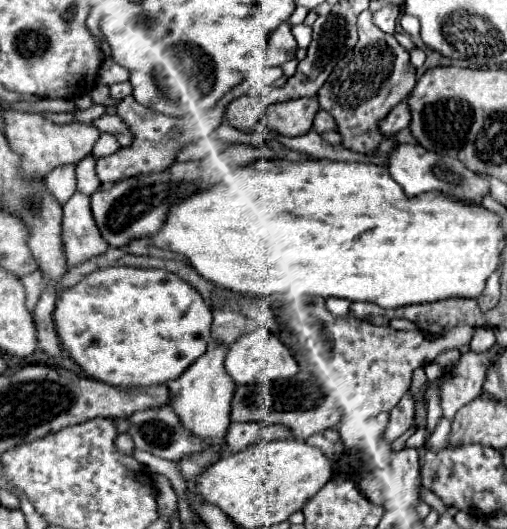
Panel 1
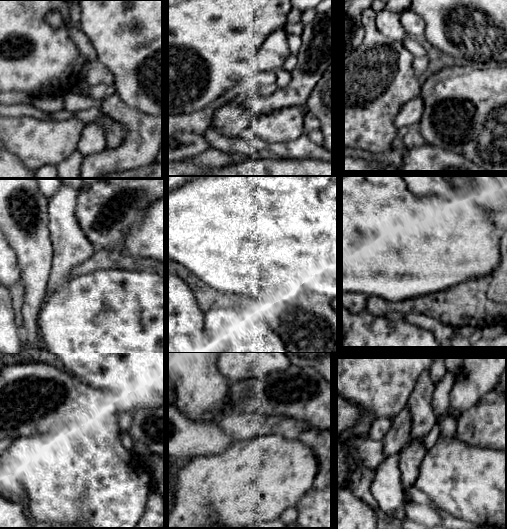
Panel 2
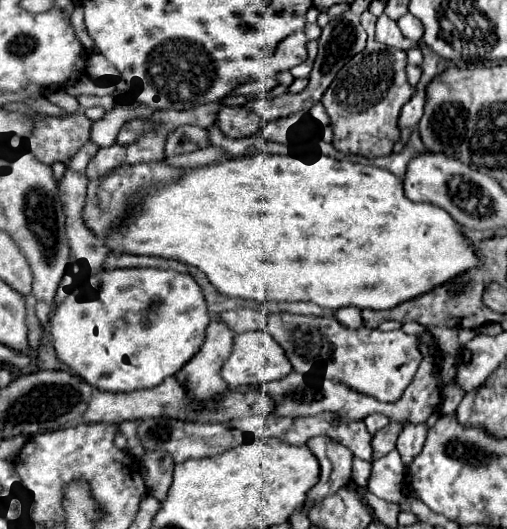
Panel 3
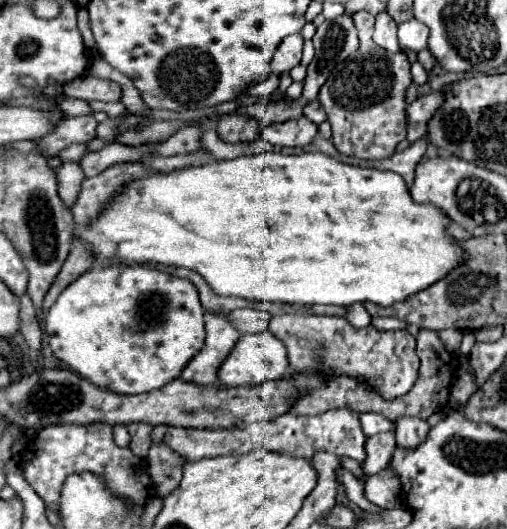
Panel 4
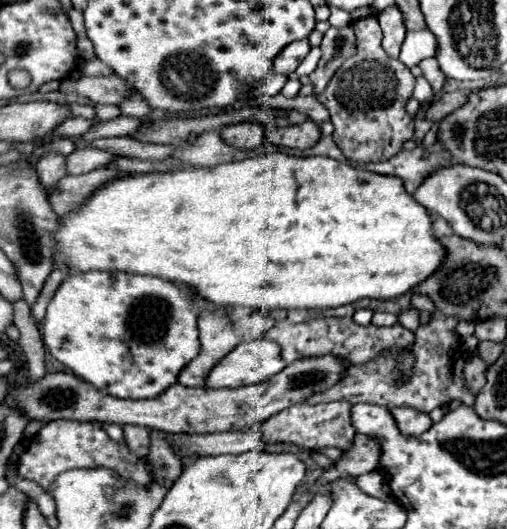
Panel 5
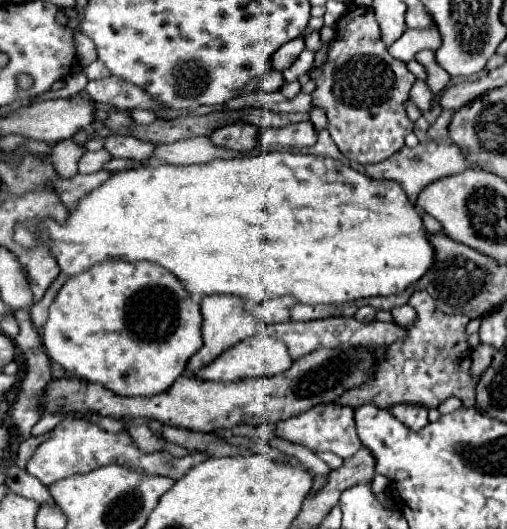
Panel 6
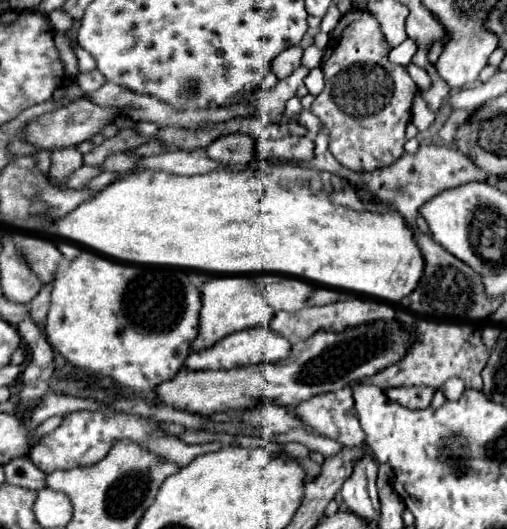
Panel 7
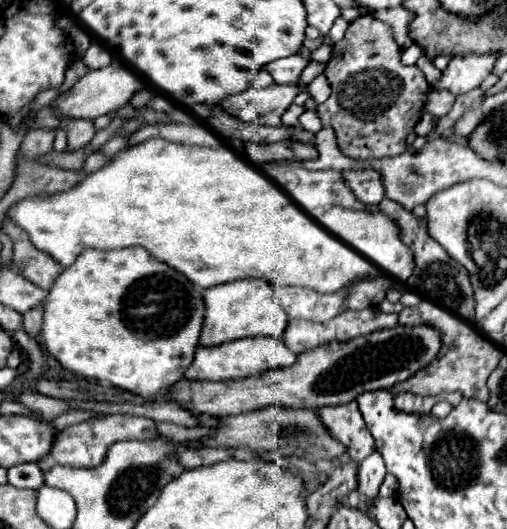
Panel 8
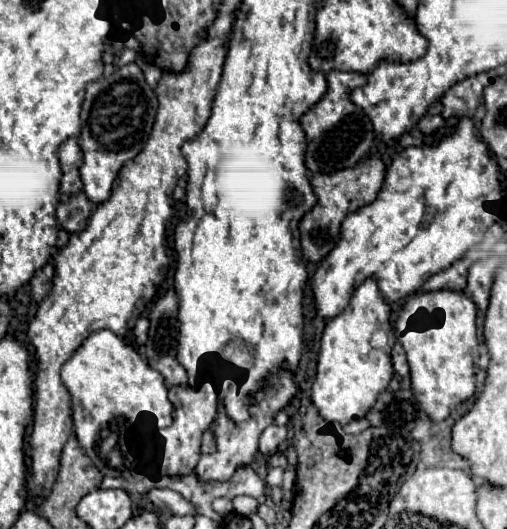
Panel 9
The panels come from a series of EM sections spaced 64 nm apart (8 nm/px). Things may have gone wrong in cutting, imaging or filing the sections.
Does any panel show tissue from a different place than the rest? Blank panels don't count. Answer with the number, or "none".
9

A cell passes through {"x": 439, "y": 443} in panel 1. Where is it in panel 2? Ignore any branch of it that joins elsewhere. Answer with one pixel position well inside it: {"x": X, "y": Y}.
{"x": 448, "y": 425}

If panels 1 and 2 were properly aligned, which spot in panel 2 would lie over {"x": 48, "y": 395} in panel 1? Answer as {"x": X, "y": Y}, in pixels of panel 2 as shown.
{"x": 36, "y": 392}

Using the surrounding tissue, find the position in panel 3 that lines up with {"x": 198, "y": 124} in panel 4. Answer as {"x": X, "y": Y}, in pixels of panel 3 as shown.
{"x": 194, "y": 121}

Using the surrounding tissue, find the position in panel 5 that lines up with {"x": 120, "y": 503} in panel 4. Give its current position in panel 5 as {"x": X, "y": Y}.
{"x": 118, "y": 502}

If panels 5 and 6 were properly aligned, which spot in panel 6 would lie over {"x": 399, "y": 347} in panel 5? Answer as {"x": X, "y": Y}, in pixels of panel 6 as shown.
{"x": 400, "y": 349}

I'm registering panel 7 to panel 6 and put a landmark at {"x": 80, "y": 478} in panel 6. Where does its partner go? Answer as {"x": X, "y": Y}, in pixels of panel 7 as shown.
{"x": 82, "y": 469}

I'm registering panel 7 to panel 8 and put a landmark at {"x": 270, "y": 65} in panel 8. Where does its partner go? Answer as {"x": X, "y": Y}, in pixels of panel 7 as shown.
{"x": 275, "y": 60}

